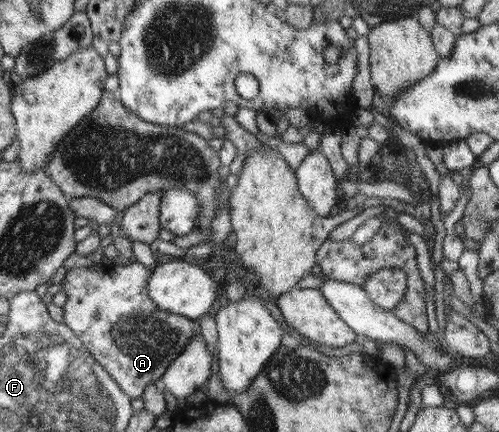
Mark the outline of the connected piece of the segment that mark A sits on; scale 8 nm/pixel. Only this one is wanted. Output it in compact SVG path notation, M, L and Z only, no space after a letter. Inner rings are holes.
M134 261L132 264L122 265L117 262L80 267L68 271L62 285L67 295L64 309L63 323L70 327L74 334L103 369L116 381L116 384L130 398L140 398L148 384L159 383L166 368L184 352L188 342L200 334L198 320L186 318L180 314L158 309L154 299L148 295L148 278L153 274L144 264Z

